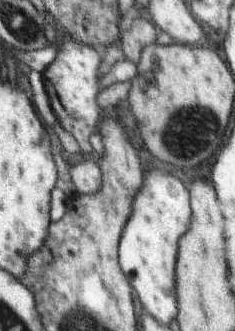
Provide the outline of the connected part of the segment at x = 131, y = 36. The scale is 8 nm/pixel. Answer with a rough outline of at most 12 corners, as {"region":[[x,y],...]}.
{"region":[[132,20],[120,39],[125,60],[137,66],[141,50],[155,43],[158,29]]}

